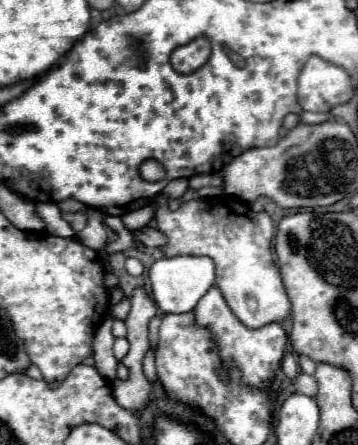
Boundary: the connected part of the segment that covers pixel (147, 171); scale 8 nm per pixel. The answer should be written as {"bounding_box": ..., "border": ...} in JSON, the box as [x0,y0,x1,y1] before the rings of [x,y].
{"bounding_box":[139,160,165,182],"border":[[[145,160],[141,164],[141,168],[139,168],[139,174],[147,182],[157,182],[157,180],[161,180],[165,176],[165,170],[157,160]]]}

